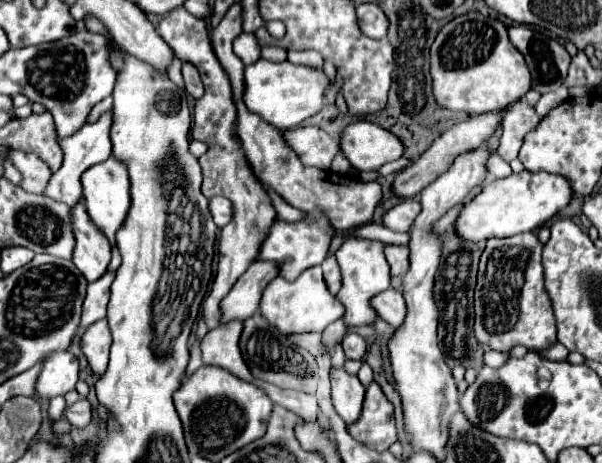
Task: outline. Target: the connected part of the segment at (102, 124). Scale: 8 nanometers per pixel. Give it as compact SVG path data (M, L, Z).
M112 111L104 113L96 123L86 123L86 127L82 127L77 131L70 139L60 139L60 147L64 154L62 167L52 173L52 177L48 179L48 185L44 189L44 195L46 197L52 197L56 201L62 201L70 207L74 207L74 203L78 203L78 199L82 197L82 173L96 165L96 163L102 163L106 161L110 155L112 155L112 143L110 143L110 123L112 123Z

